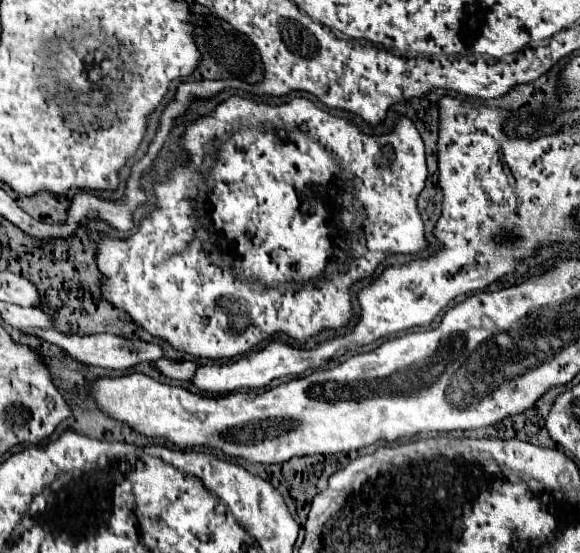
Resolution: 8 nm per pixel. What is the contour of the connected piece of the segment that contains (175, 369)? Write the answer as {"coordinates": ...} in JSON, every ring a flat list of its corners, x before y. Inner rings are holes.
{"coordinates":[[159,357,157,361,151,361,151,367,157,369,161,375,169,377,169,379,179,379,179,381,187,381,191,377,191,373,195,373,197,363,193,361,171,361,165,357]]}

